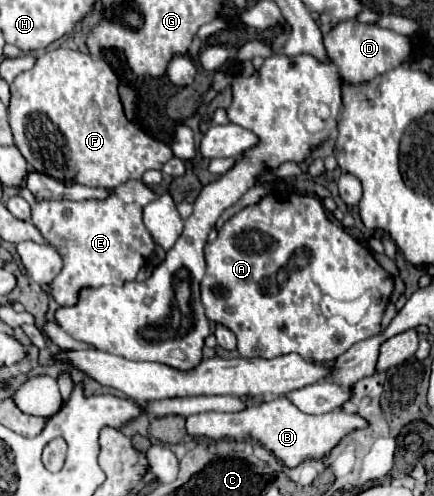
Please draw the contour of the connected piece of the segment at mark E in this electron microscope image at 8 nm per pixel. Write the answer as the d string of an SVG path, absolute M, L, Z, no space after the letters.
M125 181L125 189L113 191L105 199L87 199L87 201L41 201L31 207L31 221L41 231L41 235L49 241L51 247L61 255L63 269L51 281L51 297L59 305L73 305L73 297L81 287L101 287L101 285L123 285L125 281L133 281L137 271L145 265L149 255L155 249L155 243L143 225L141 213L143 207L155 201L157 195L143 181Z

